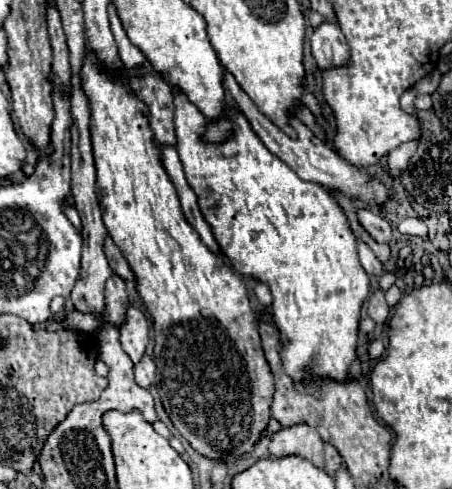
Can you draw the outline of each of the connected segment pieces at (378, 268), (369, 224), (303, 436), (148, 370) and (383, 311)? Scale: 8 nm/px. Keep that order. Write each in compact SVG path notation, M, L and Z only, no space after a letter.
M359 241L359 259L361 259L361 265L363 269L369 273L369 275L379 275L383 271L383 265L381 261L377 259L377 255L369 249L369 245L365 245L363 241Z
M361 209L359 211L359 221L361 225L371 233L371 237L377 241L377 243L389 243L391 241L391 223L379 215L379 213L373 213L373 211L367 211L367 209Z
M299 423L299 425L293 425L293 427L283 427L281 431L277 431L271 439L269 451L271 451L273 457L299 455L299 457L311 461L319 469L323 469L323 465L325 465L323 439L307 423Z
M143 355L141 361L135 365L135 381L141 387L149 387L155 379L155 363L149 355Z
M381 289L373 291L373 295L367 301L367 313L375 323L387 323L389 319L389 305L385 301L385 293Z

